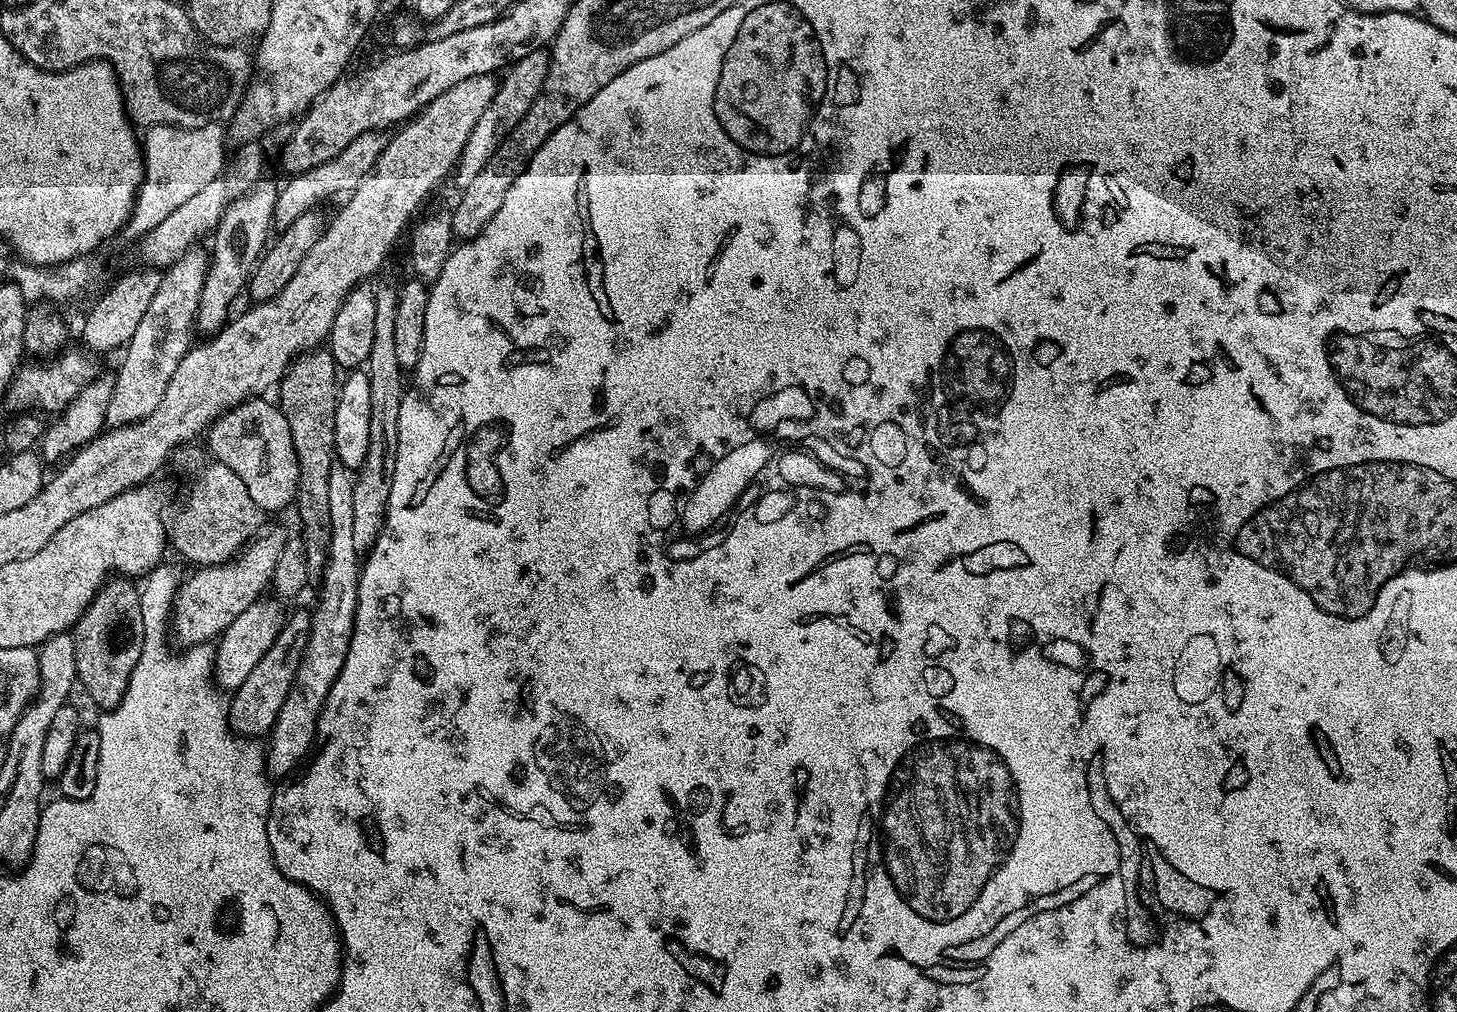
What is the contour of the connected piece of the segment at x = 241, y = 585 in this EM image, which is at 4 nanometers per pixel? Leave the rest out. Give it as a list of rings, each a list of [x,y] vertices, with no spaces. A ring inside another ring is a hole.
[[[283,527],[272,528],[268,533],[257,535],[235,558],[227,560],[225,564],[213,564],[211,566],[200,566],[192,573],[183,577],[179,590],[176,592],[176,599],[172,603],[170,613],[170,628],[176,632],[176,640],[180,646],[191,646],[194,644],[206,644],[215,641],[250,606],[265,595],[264,587],[267,589],[272,582],[274,566],[278,566],[278,554],[282,550],[286,539],[286,532]]]

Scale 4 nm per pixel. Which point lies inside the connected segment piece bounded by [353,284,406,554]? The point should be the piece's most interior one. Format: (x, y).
(373, 481)

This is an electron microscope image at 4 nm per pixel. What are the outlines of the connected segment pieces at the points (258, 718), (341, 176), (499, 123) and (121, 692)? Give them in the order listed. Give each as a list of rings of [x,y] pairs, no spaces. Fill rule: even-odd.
[[[307,611],[296,612],[293,616],[291,613],[285,619],[284,629],[278,634],[274,646],[270,646],[270,650],[262,654],[258,666],[250,670],[246,682],[242,682],[242,686],[231,693],[228,719],[233,732],[245,738],[262,738],[271,733],[278,718],[278,710],[282,710],[282,702],[286,702],[286,694],[290,694],[294,686],[298,666],[304,661],[311,629],[312,618]]]
[[[383,131],[367,132],[350,142],[346,150],[342,150],[334,158],[314,166],[308,172],[297,172],[281,187],[276,193],[276,205],[272,215],[273,225],[277,229],[283,230],[290,226],[290,222],[295,222],[297,218],[302,218],[302,214],[313,211],[323,200],[328,200],[331,196],[343,197],[351,194],[360,184],[360,179],[367,176],[376,167],[378,158],[382,154],[386,136]]]
[[[544,50],[526,54],[526,58],[516,61],[499,77],[494,98],[490,102],[490,106],[486,106],[486,110],[482,110],[482,114],[478,114],[478,122],[474,122],[474,130],[470,130],[470,138],[466,138],[466,146],[454,169],[457,189],[463,190],[466,186],[470,186],[471,180],[482,170],[482,166],[486,166],[486,162],[490,162],[494,150],[498,150],[498,146],[502,146],[502,142],[508,137],[510,130],[514,130],[514,126],[518,126],[518,122],[522,122],[522,118],[526,118],[526,110],[530,110],[530,106],[538,98],[538,94],[546,82],[548,57],[549,53]]]
[[[114,576],[105,581],[99,594],[72,629],[74,660],[77,681],[84,686],[89,698],[101,711],[115,711],[128,692],[134,666],[141,660],[144,651],[144,625],[142,624],[141,591],[129,577]]]

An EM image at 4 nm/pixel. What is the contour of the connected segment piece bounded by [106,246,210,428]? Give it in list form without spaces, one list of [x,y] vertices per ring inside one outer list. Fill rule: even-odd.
[[[193,246],[186,250],[186,254],[182,254],[182,258],[178,258],[178,262],[163,269],[154,299],[146,314],[142,314],[138,330],[134,330],[130,342],[123,349],[124,361],[120,364],[118,374],[115,373],[110,406],[106,410],[108,428],[137,424],[151,414],[158,402],[162,402],[162,394],[166,394],[166,386],[170,386],[170,378],[174,378],[178,362],[182,362],[194,344],[192,332],[194,333],[196,311],[209,259],[209,253],[205,249],[203,252],[200,246]]]

